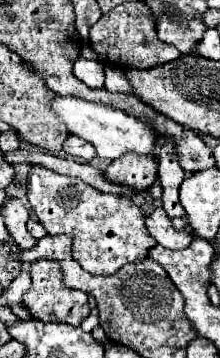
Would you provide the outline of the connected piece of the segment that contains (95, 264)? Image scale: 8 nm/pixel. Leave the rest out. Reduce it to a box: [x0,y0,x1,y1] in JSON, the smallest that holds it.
[27,165,155,275]

